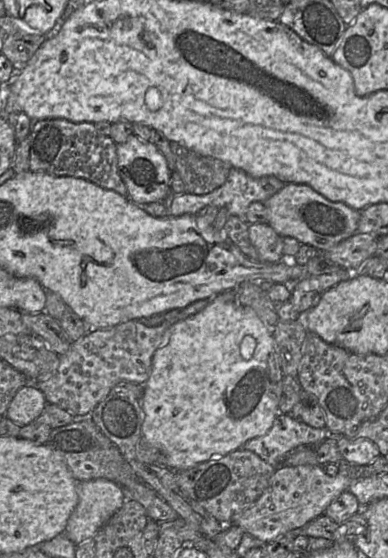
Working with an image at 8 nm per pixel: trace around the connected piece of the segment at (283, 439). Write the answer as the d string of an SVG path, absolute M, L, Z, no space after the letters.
M279 413L265 435L247 441L239 449L252 451L277 468L298 447L316 447L330 436L331 432L327 427L313 428L290 414Z

